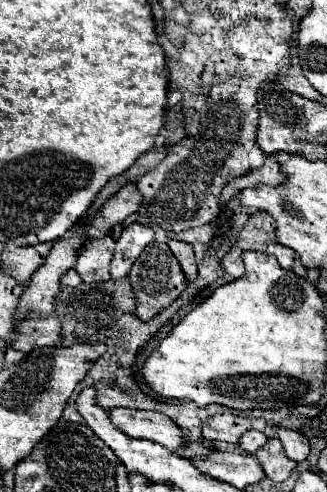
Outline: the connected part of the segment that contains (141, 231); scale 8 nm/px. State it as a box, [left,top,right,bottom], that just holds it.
[111,223,155,279]

